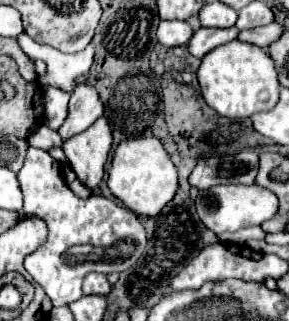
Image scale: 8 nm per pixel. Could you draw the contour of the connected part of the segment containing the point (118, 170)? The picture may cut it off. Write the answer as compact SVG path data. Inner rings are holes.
M129 138L123 140L111 160L109 166L109 178L107 186L129 210L141 214L141 216L157 216L175 196L179 188L177 170L165 152L159 138Z

